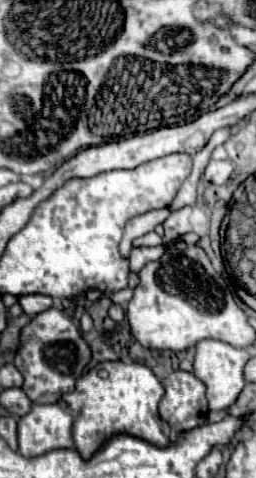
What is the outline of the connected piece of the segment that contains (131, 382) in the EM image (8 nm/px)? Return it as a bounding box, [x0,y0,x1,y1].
[63,360,171,460]

